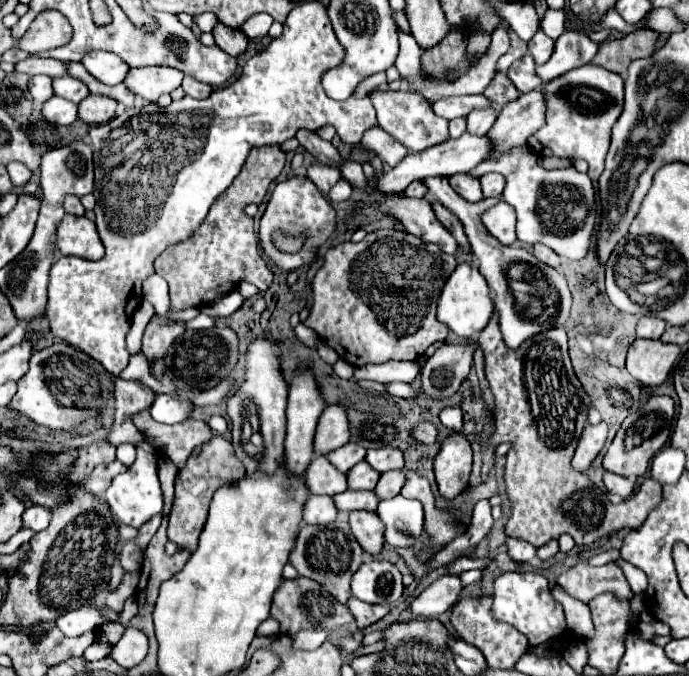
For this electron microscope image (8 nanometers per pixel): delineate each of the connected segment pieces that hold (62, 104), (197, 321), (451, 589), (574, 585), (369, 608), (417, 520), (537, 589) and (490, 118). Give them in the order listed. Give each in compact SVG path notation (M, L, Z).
M52 96L44 108L42 114L48 122L52 124L62 124L62 126L70 126L76 118L78 118L78 106L70 100L64 100L60 96Z
M199 314L195 319L186 322L186 328L192 330L206 330L213 328L217 324L217 319L206 314Z
M442 576L428 586L410 606L416 616L440 616L458 602L462 582L458 576Z
M582 560L574 568L564 572L558 578L558 584L572 598L582 600L582 602L588 602L604 592L614 592L622 600L632 598L632 590L628 586L622 570L614 562L608 562L606 566L600 566L600 568L592 568L592 566L588 566L586 560Z
M350 598L348 608L350 608L350 612L356 616L356 624L358 624L358 628L360 628L360 630L364 630L366 626L370 626L370 624L374 624L374 622L382 620L382 618L390 612L390 608L388 608L388 606L380 606L380 604L366 604L366 602L358 600L358 598Z
M402 494L382 500L376 514L386 524L386 542L394 548L412 546L422 534L424 510L418 500L408 500Z
M536 572L502 574L494 582L492 600L494 600L494 608L492 608L494 618L512 624L516 630L520 630L528 638L530 646L540 646L546 640L552 640L566 630L566 618L562 606L552 598L546 578Z
M488 106L484 110L474 110L474 114L468 114L468 132L472 134L488 134L494 120L498 116L498 110L494 106Z

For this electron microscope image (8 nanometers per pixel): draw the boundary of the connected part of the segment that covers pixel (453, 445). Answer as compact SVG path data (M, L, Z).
M454 432L450 434L440 452L434 458L434 474L438 490L444 498L452 500L458 496L466 486L472 470L472 448L464 434Z

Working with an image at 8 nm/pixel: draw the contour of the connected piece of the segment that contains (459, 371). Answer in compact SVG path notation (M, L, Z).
M478 342L472 344L444 344L434 352L422 368L420 390L432 398L452 396L468 378Z

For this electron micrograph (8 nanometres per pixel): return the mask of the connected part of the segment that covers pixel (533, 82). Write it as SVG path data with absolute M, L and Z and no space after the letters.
M526 54L520 60L516 60L508 68L508 78L514 82L514 86L520 92L532 92L532 90L538 90L542 86L542 80L536 74L536 64L534 64L530 54Z

